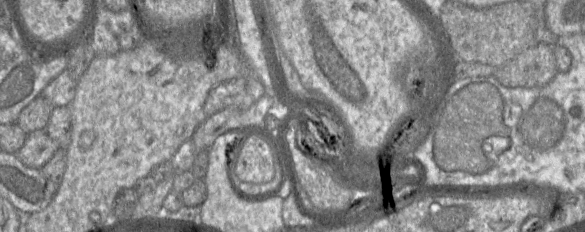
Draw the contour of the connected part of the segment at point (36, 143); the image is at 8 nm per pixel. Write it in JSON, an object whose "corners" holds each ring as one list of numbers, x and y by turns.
{"corners":[[41,129,27,134,24,145,16,155,26,166,41,169,58,149,58,144,48,135,46,129]]}

